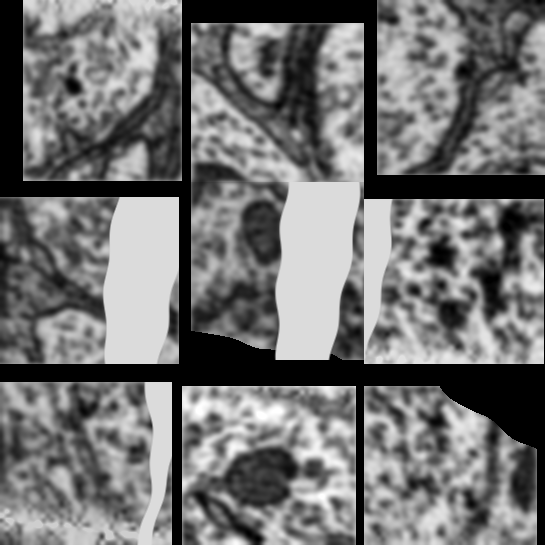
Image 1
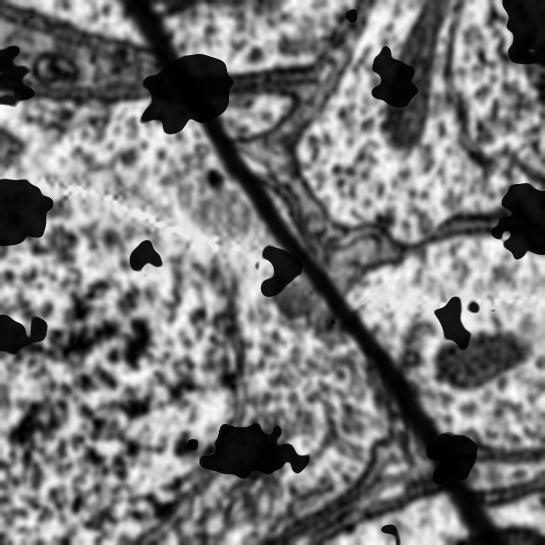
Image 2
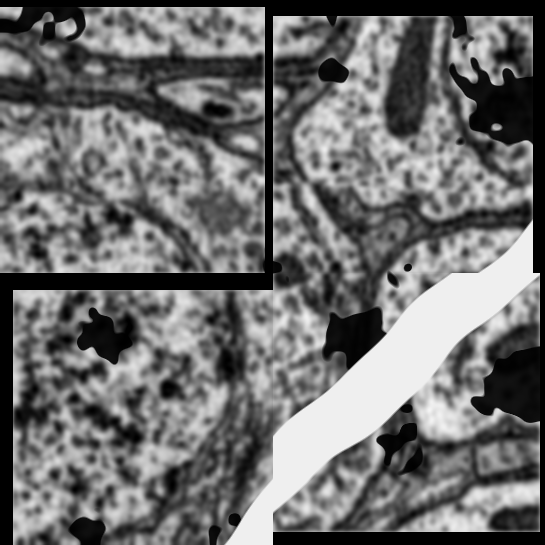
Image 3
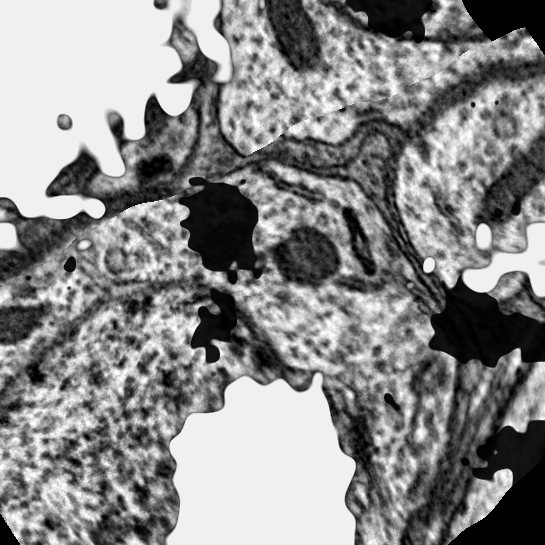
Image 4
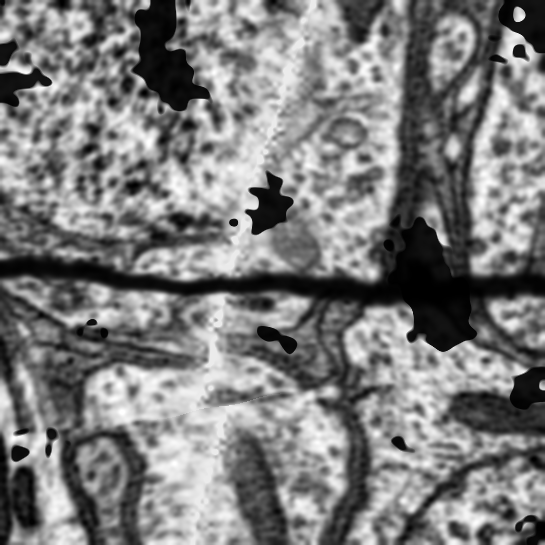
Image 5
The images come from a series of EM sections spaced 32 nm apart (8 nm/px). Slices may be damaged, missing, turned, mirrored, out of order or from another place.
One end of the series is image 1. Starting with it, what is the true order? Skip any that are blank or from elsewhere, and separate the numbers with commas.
1, 2, 3, 4, 5

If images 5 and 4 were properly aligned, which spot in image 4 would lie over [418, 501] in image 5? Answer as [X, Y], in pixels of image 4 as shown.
[426, 47]

